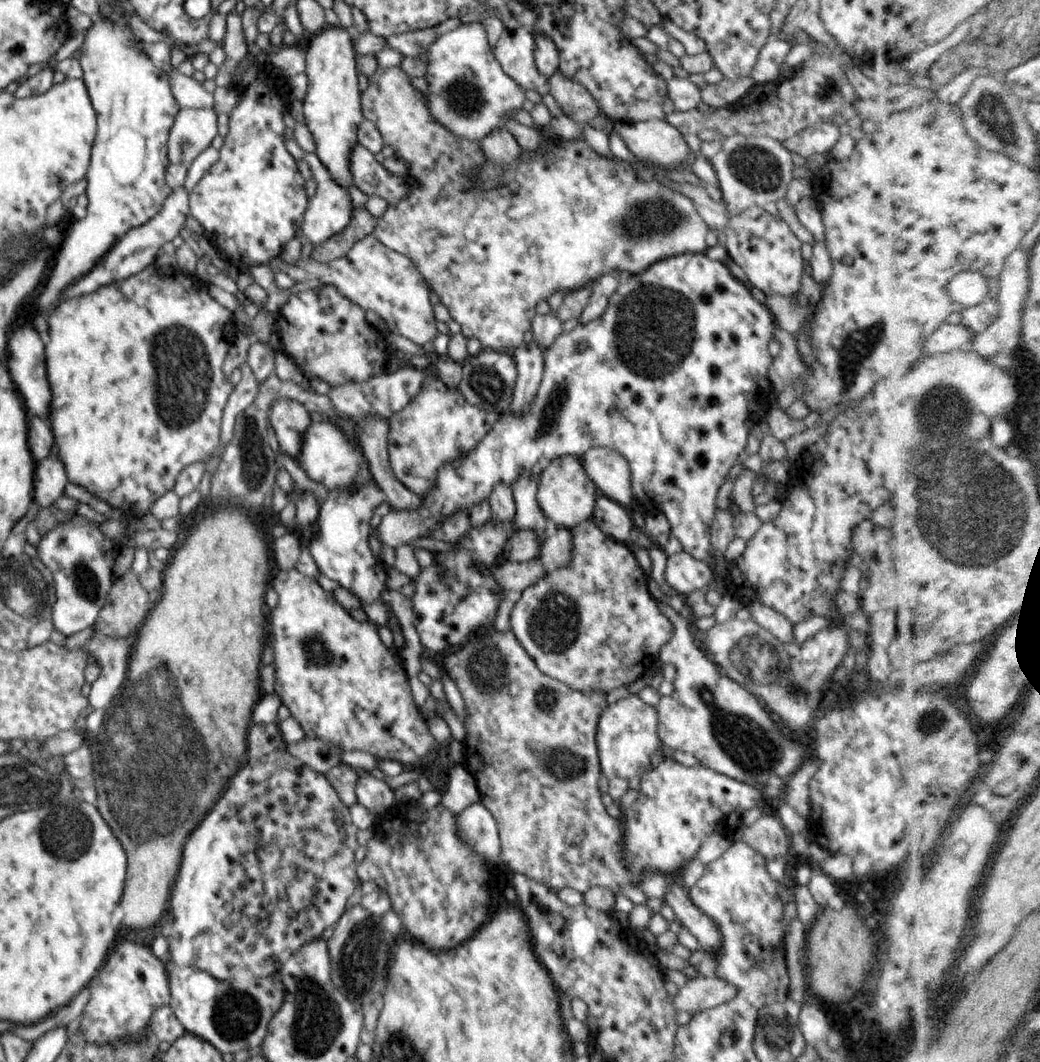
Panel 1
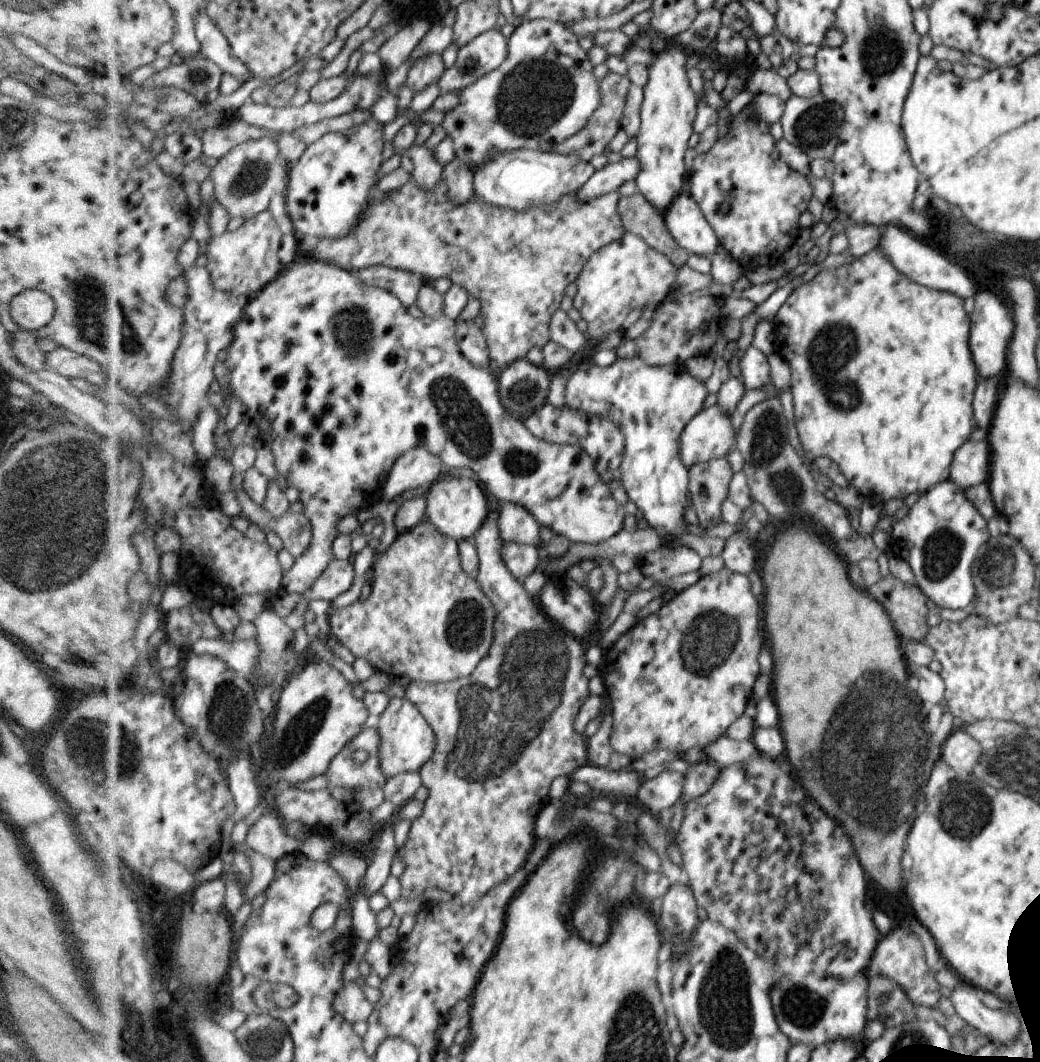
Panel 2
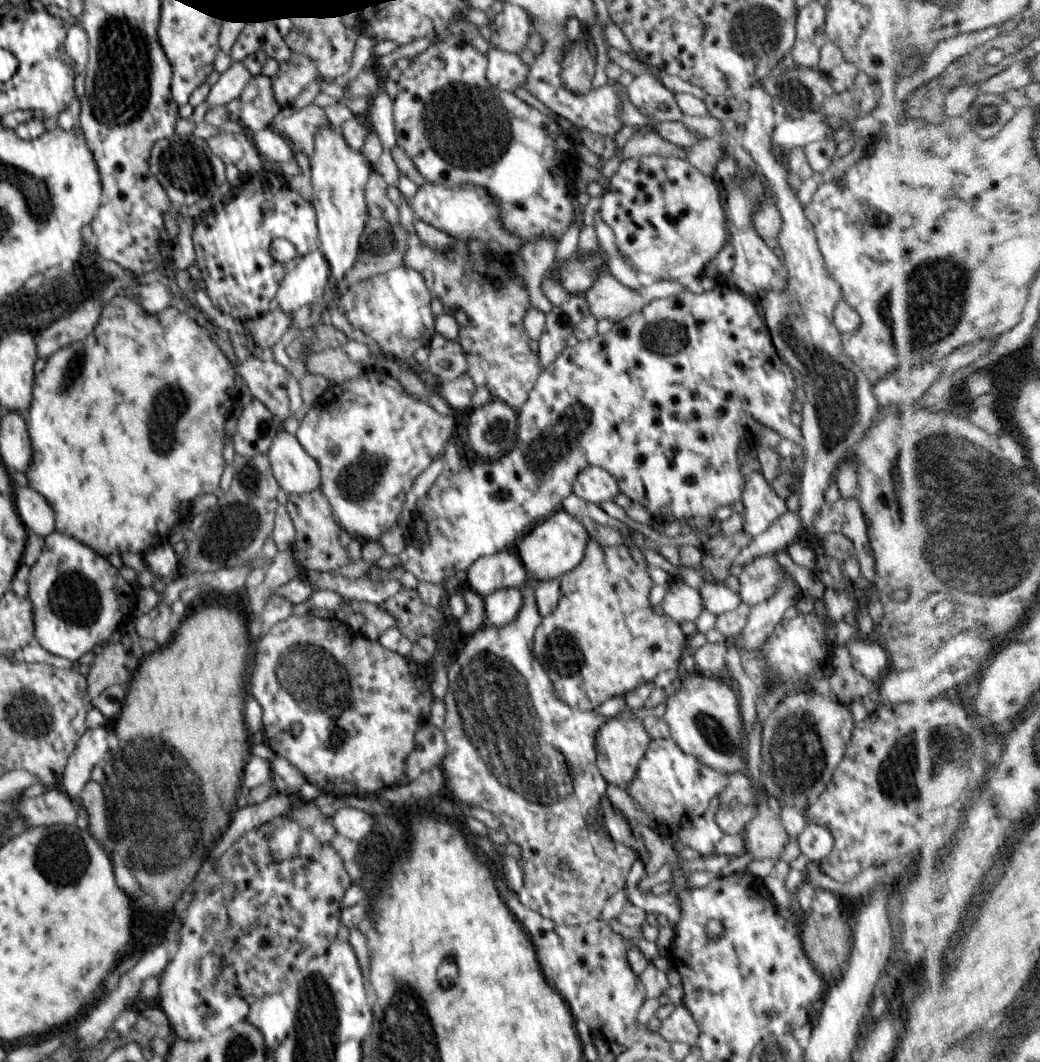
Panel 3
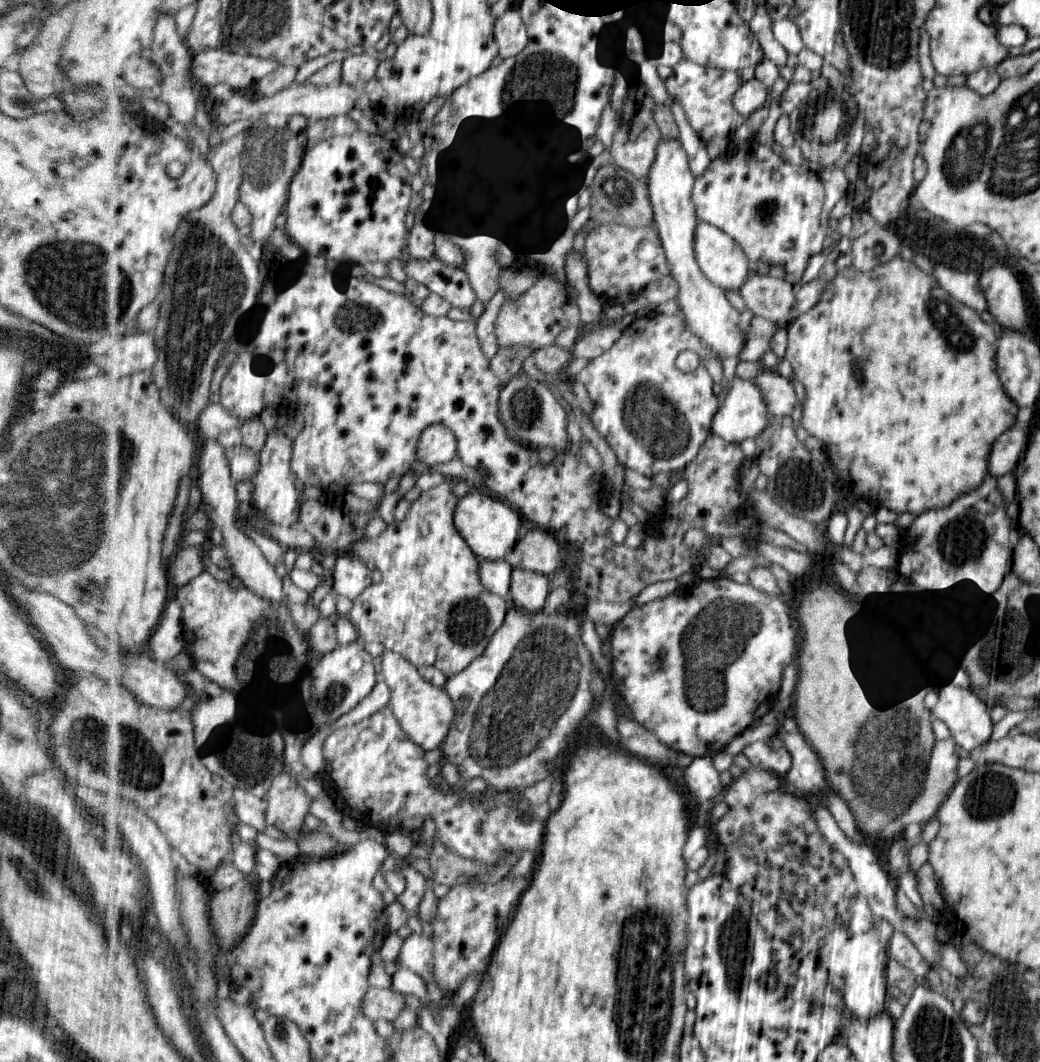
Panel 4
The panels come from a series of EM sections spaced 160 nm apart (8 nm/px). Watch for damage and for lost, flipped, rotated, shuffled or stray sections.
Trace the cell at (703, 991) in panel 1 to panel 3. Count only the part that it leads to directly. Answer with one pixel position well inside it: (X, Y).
(681, 1026)

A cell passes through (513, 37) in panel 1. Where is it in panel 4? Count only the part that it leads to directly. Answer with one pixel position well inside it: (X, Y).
(509, 32)

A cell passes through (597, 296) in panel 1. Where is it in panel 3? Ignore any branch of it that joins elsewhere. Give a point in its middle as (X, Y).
(608, 298)

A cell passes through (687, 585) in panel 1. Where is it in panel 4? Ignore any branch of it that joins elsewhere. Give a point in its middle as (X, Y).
(350, 577)

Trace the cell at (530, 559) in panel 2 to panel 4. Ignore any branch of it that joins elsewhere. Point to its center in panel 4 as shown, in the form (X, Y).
(528, 591)

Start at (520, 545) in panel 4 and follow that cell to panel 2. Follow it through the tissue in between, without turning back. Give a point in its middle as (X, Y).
(515, 526)

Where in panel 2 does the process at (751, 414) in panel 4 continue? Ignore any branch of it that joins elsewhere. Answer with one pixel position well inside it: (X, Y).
(708, 435)

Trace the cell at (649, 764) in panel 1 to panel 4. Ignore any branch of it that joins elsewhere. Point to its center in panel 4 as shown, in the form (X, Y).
(425, 714)

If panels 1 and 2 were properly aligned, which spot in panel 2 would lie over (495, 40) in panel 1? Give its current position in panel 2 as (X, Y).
(497, 42)

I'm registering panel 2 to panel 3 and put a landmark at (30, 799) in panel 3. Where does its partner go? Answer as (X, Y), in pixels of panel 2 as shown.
(1005, 744)

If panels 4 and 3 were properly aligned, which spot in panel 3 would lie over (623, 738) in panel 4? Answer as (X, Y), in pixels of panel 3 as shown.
(412, 774)

